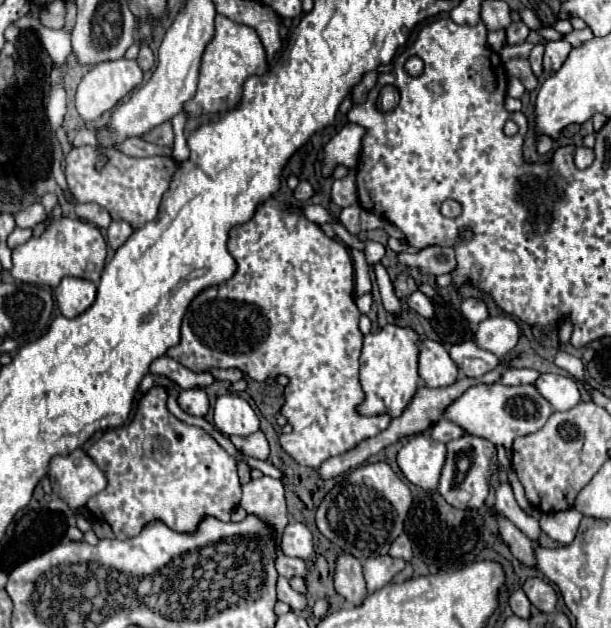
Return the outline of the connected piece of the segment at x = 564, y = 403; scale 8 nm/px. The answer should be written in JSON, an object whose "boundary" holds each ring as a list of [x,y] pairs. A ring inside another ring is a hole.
{"boundary":[[[542,374],[536,382],[540,394],[556,412],[566,412],[580,402],[580,390],[574,378],[562,374]]]}

